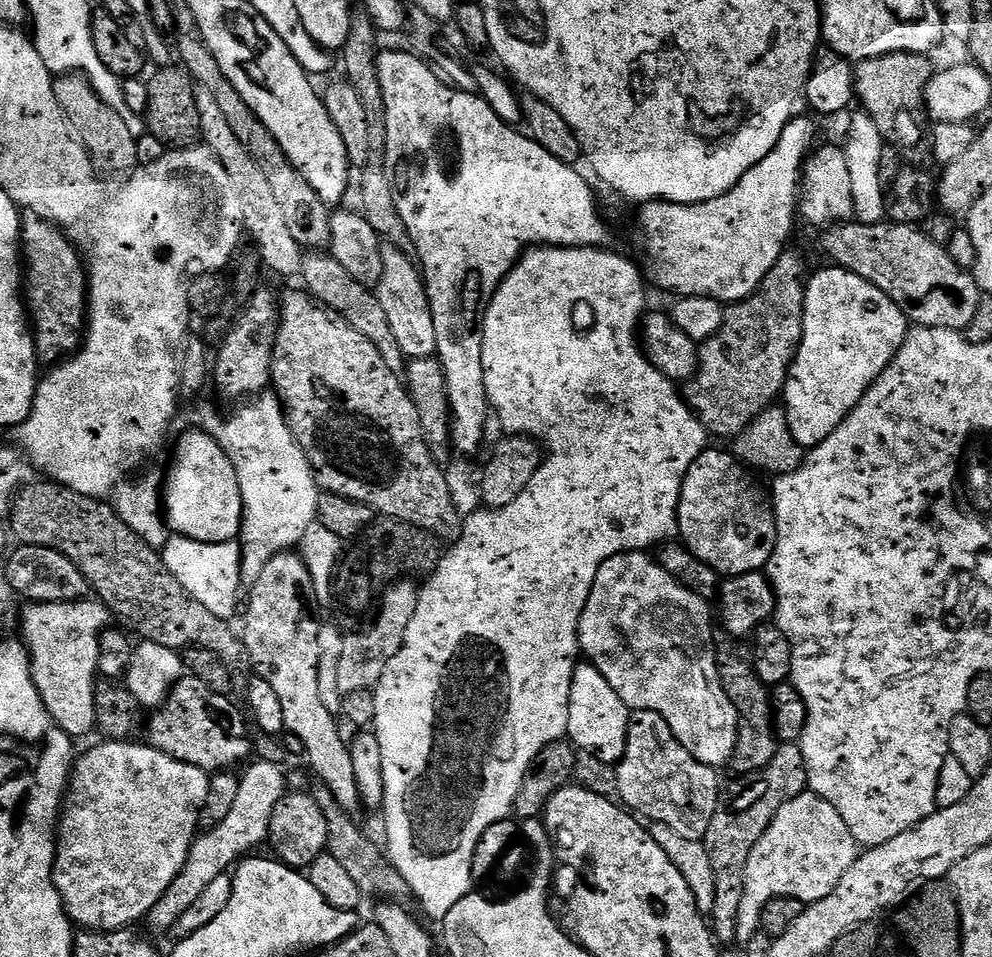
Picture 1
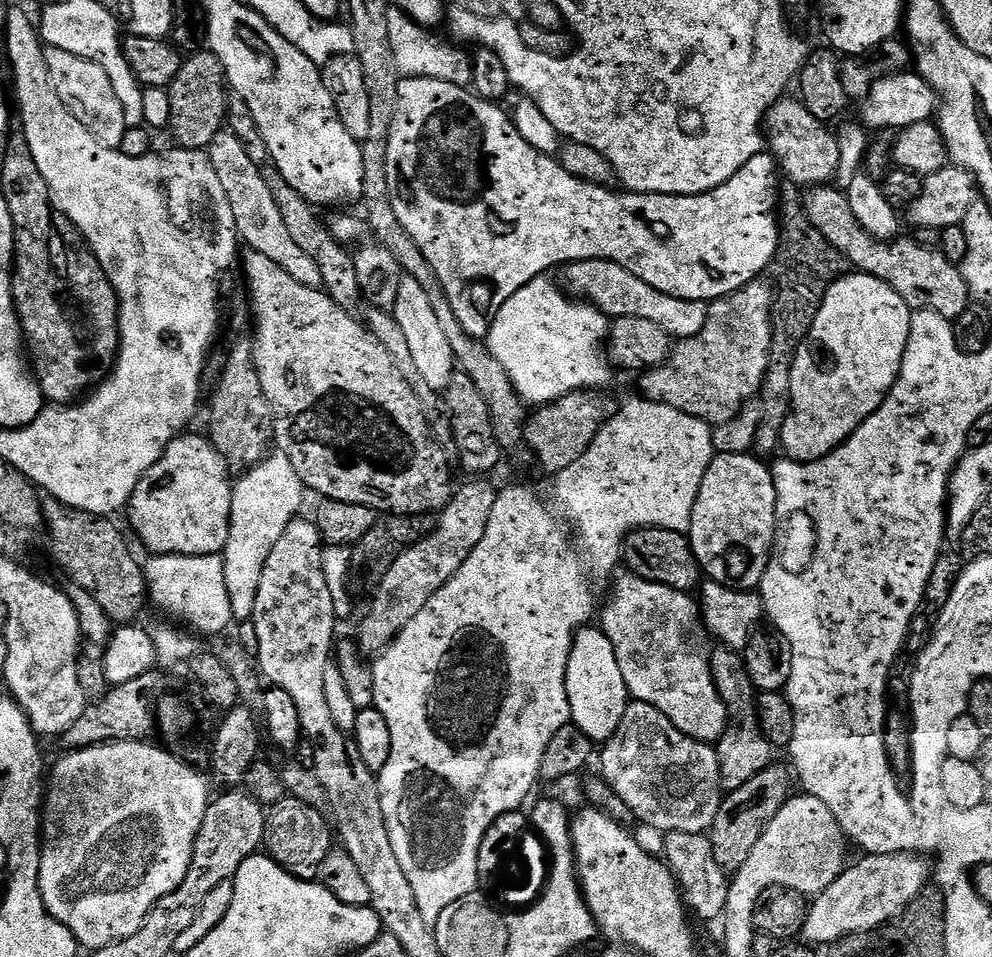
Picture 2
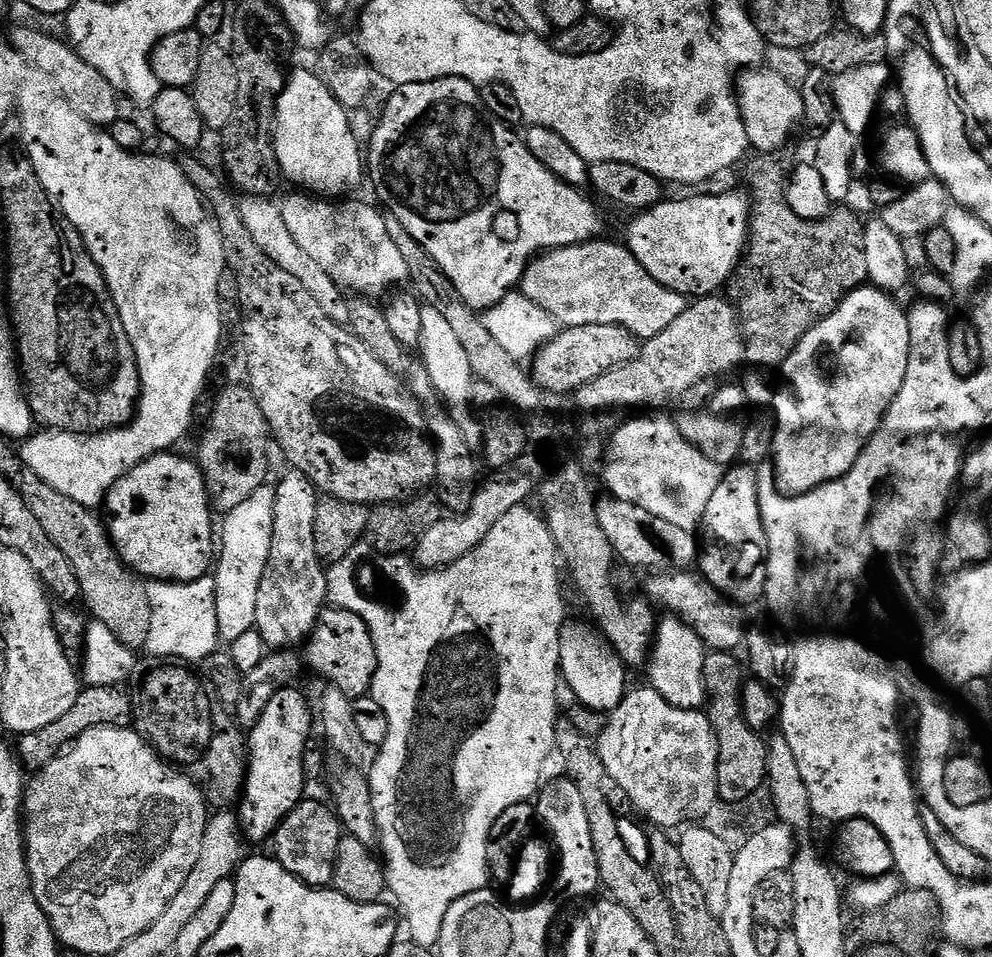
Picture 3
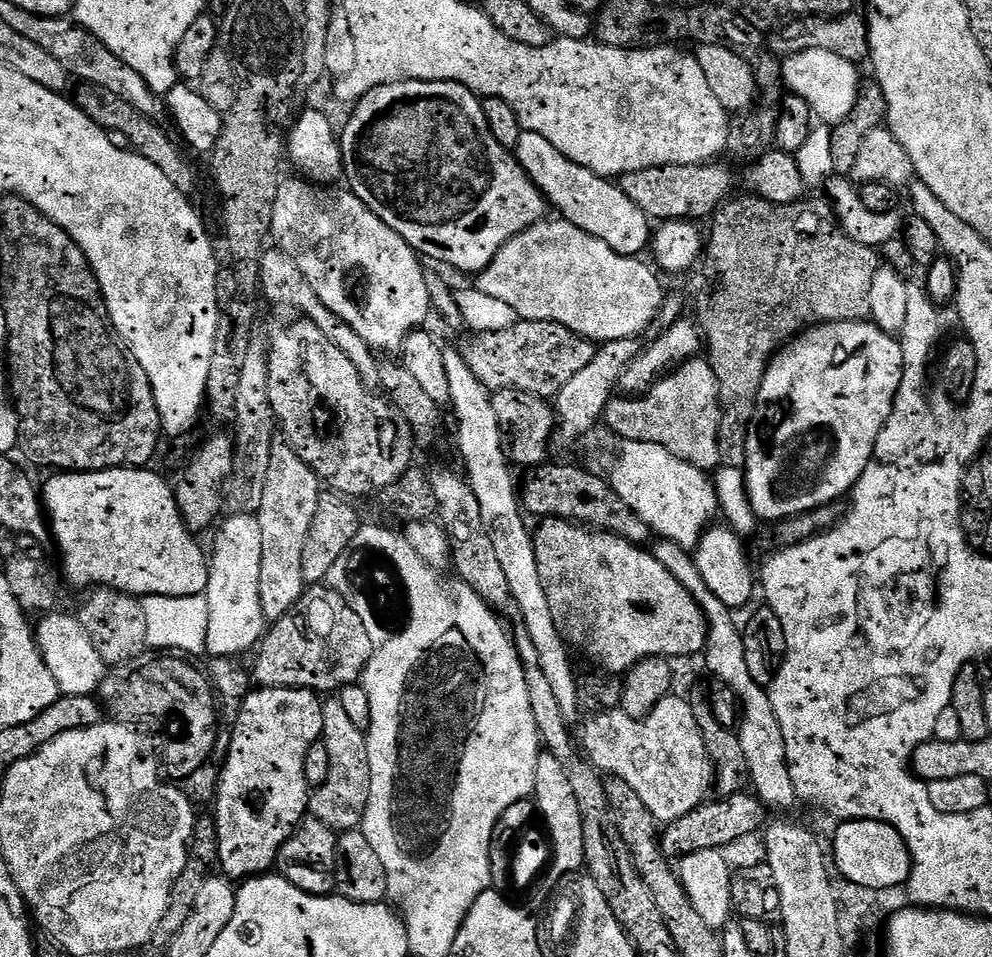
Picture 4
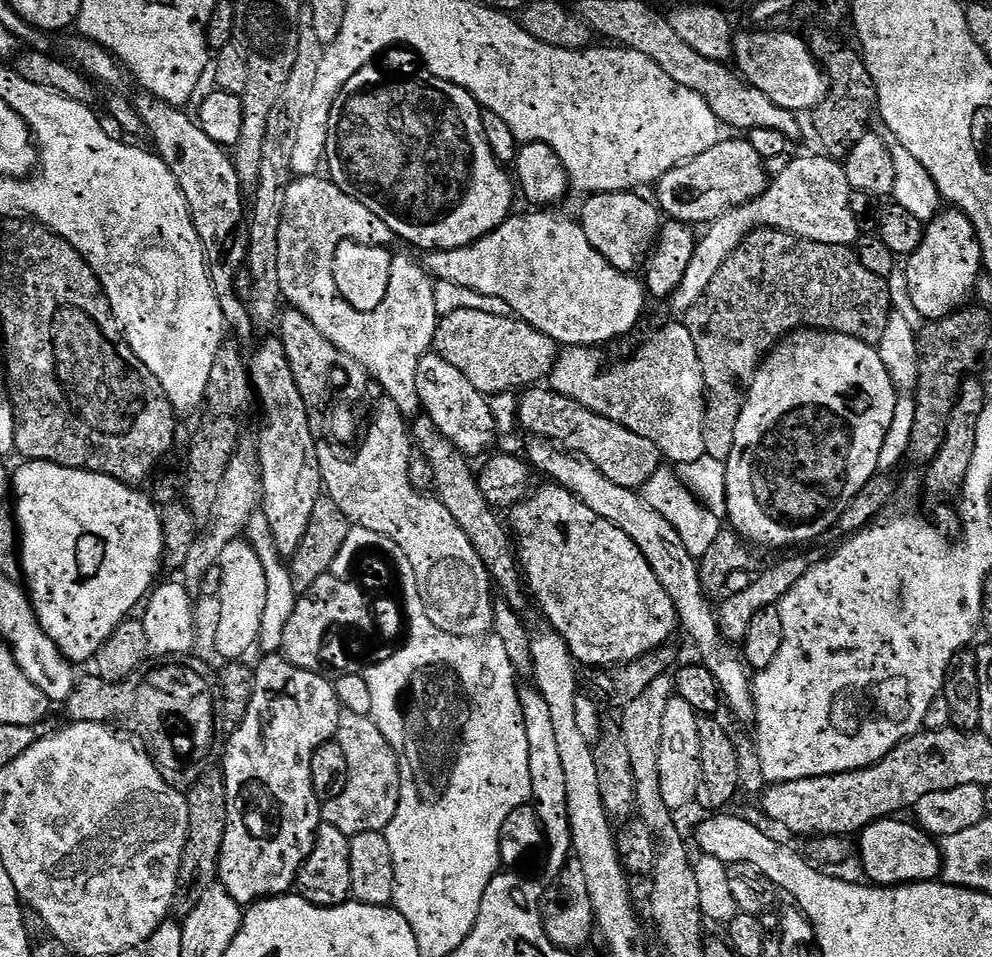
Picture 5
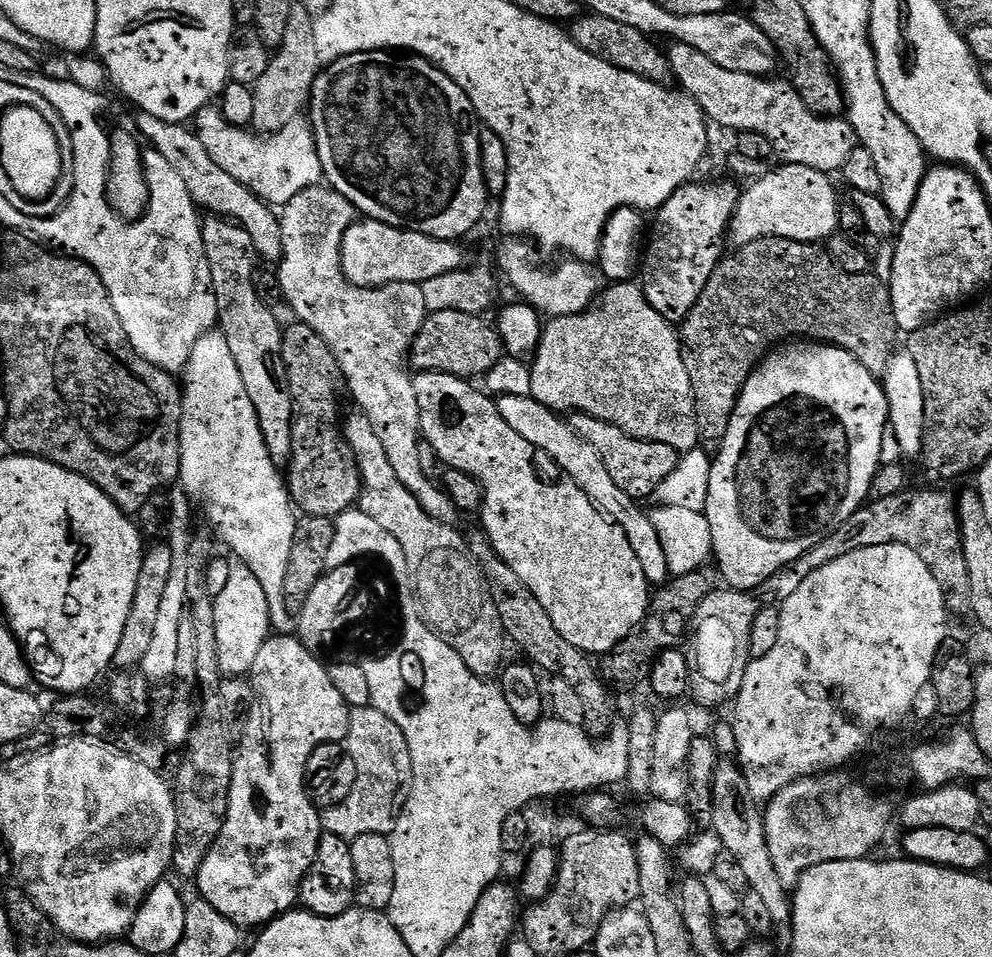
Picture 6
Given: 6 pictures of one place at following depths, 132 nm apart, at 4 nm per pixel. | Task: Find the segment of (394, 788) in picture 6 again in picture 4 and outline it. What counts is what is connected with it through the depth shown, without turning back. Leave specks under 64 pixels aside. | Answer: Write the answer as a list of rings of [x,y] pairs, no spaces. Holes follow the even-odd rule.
[[[328,698],[324,700],[322,710],[322,737],[323,744],[330,756],[329,773],[326,782],[314,789],[308,798],[308,811],[311,816],[318,818],[326,826],[330,826],[333,832],[339,834],[359,829],[364,822],[366,808],[370,802],[370,762],[368,761],[368,737],[365,729],[354,726],[350,722],[350,717],[346,714],[342,702],[338,698]]]

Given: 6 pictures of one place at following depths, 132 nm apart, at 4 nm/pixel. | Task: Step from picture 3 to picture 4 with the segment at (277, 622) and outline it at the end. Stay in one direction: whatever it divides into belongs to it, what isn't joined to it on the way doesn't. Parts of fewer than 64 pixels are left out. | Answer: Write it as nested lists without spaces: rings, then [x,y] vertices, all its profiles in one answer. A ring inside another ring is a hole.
[[[276,442],[270,454],[265,494],[258,513],[262,526],[262,578],[260,597],[265,621],[281,620],[304,597],[302,550],[306,550],[306,534],[314,523],[314,514],[322,491],[322,481],[311,466],[287,442]]]

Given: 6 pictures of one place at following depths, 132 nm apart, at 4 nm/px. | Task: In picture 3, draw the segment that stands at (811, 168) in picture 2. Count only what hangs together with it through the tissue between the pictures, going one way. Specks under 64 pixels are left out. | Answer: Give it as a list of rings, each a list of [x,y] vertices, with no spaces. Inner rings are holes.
[[[753,66],[741,71],[734,80],[736,104],[746,126],[746,138],[757,153],[773,152],[787,145],[796,123],[801,123],[804,107],[800,101],[800,89],[784,76],[771,72],[768,66]]]

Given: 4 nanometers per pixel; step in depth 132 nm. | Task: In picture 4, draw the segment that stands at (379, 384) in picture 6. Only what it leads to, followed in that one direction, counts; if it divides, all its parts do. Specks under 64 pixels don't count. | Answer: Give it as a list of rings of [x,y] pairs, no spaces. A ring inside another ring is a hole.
[[[285,179],[278,190],[278,199],[274,202],[271,235],[274,244],[276,240],[275,247],[298,264],[325,307],[345,320],[371,349],[377,353],[399,353],[408,335],[417,331],[423,325],[420,323],[427,318],[428,312],[433,311],[430,290],[426,286],[426,268],[420,265],[421,257],[397,232],[390,230],[390,226],[386,226],[386,222],[382,222],[378,214],[370,211],[351,190],[345,190],[343,187],[340,189],[340,186],[321,186],[307,179],[300,179]],[[336,256],[352,256],[353,266],[364,271],[364,276],[368,279],[368,301],[365,304],[352,300],[351,294],[348,293],[351,262],[339,260]]]

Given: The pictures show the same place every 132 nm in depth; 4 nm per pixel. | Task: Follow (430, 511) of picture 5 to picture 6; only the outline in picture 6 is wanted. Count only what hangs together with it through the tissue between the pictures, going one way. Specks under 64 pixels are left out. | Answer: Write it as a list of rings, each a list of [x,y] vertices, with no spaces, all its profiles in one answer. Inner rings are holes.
[[[359,410],[353,413],[349,420],[347,417],[343,421],[342,431],[349,450],[354,454],[357,464],[360,465],[358,508],[370,518],[374,518],[383,529],[388,530],[389,534],[402,546],[406,566],[410,572],[410,585],[416,595],[420,617],[428,623],[433,632],[438,633],[442,642],[446,642],[446,646],[450,646],[460,655],[462,662],[466,662],[466,666],[470,666],[470,670],[476,676],[495,677],[505,663],[506,637],[502,618],[498,618],[498,610],[494,607],[494,598],[490,598],[490,586],[486,582],[486,574],[482,574],[482,566],[472,552],[471,544],[468,543],[465,533],[459,532],[459,527],[444,524],[430,514],[426,514],[426,510],[422,510],[418,498],[414,498],[414,494],[410,494],[410,490],[406,490],[402,482],[398,482],[398,474],[394,474],[394,466],[390,466],[390,458],[386,458],[386,450],[378,434],[374,434],[374,426],[370,418],[364,416],[364,413]]]

